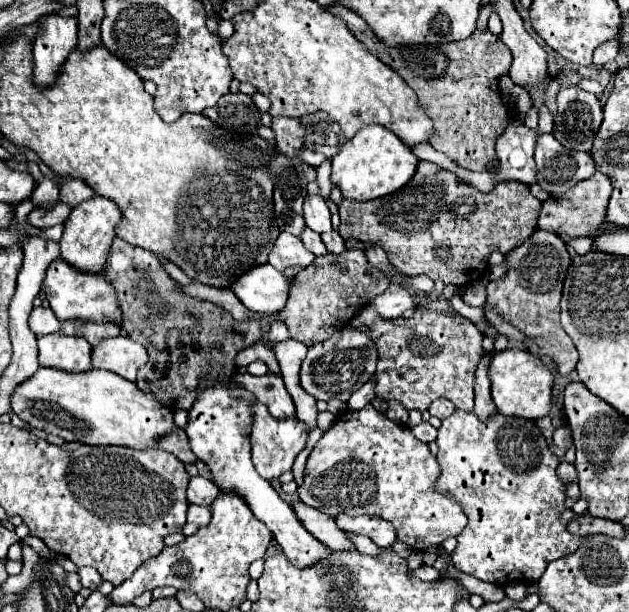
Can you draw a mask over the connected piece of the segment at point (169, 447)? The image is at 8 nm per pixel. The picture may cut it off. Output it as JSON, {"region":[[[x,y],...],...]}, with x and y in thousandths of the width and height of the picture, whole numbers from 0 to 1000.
{"region":[[[277,703],[277,706],[251,716],[248,729],[254,735],[264,735],[264,739],[277,742],[289,755],[312,755],[312,745],[302,735],[302,725],[299,725],[299,716],[296,716],[293,703]]]}

